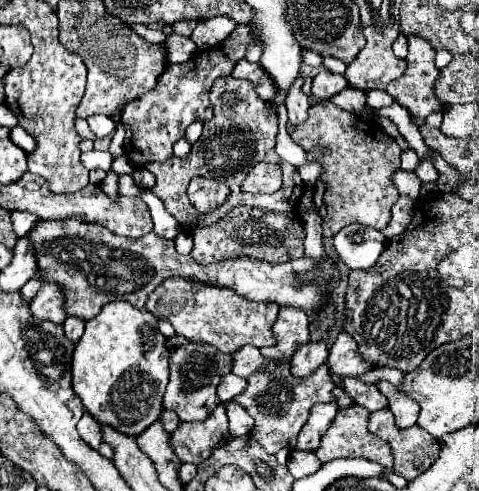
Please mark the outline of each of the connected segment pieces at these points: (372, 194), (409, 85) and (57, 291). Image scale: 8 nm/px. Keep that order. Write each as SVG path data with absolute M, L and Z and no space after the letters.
M325 101L321 105L315 105L309 109L309 119L303 123L303 127L289 129L293 141L301 145L305 151L311 151L315 147L325 149L323 157L317 159L317 163L323 167L319 179L317 179L313 191L313 201L317 205L317 213L321 215L323 235L333 237L341 227L347 223L363 223L373 229L385 229L391 221L391 207L399 197L399 191L393 183L393 173L399 169L401 163L401 149L393 137L389 137L381 125L375 119L357 117L353 113L347 113L339 109L333 101Z
M407 35L407 39L409 39L407 71L405 71L399 79L391 81L385 91L387 91L391 97L395 97L395 101L397 101L399 105L407 107L413 117L425 119L429 113L443 109L443 103L439 103L437 97L435 97L435 93L433 93L433 83L435 83L435 79L437 79L437 75L439 75L439 69L435 67L435 49L433 49L433 45L431 45L427 39L423 39L423 37L419 37L419 35Z
M43 283L31 301L31 313L37 319L63 323L67 319L67 313L63 307L63 287L59 283Z

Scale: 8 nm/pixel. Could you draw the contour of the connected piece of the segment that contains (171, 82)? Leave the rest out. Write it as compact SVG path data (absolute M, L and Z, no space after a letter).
M239 25L223 43L203 51L195 51L193 57L185 63L169 63L163 75L159 75L153 91L127 103L127 107L123 109L123 123L127 129L125 155L135 167L143 167L149 161L167 161L173 155L173 143L183 137L185 129L193 121L207 121L213 117L209 89L217 77L231 75L235 63L245 57L249 43L249 25Z

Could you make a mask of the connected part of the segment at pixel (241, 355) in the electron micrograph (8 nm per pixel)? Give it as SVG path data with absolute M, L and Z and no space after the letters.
M243 347L243 351L231 355L235 359L235 367L233 367L233 373L235 375L243 375L243 377L249 377L253 375L259 367L265 367L269 373L273 373L281 363L279 361L273 361L273 359L267 359L259 353L257 347Z

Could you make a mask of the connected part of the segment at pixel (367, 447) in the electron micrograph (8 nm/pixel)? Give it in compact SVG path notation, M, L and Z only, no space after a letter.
M351 405L347 411L339 411L335 417L335 423L331 423L331 431L327 431L327 435L323 435L323 443L321 443L319 451L315 453L321 459L321 463L327 463L337 457L363 457L363 459L381 463L387 469L387 473L391 473L393 471L391 447L387 441L379 439L377 435L373 435L367 429L367 421L369 421L369 411L363 407Z

